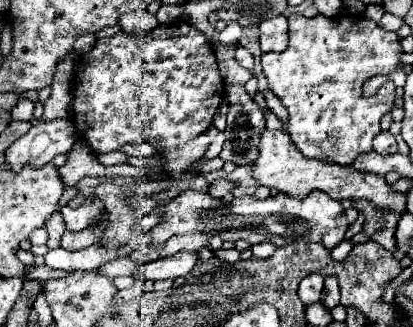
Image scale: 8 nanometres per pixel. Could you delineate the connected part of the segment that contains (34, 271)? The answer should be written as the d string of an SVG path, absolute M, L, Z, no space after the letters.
M28 265L26 267L26 279L38 279L38 281L56 279L56 271L46 267L46 265Z

